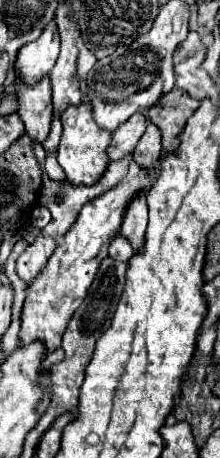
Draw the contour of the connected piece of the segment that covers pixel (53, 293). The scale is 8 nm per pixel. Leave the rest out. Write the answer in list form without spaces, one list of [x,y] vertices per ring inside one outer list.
[[[142,171],[136,179],[124,179],[116,189],[112,189],[112,193],[98,197],[96,201],[92,201],[92,205],[86,205],[80,211],[80,217],[76,219],[72,229],[64,235],[62,245],[56,247],[44,271],[40,271],[36,281],[26,289],[20,327],[22,345],[30,345],[42,339],[48,345],[48,351],[60,347],[62,335],[68,327],[68,321],[72,319],[72,313],[84,301],[100,261],[108,255],[110,239],[120,231],[120,217],[124,215],[124,205],[128,205],[128,201],[138,191],[146,191],[150,183],[150,171]]]

